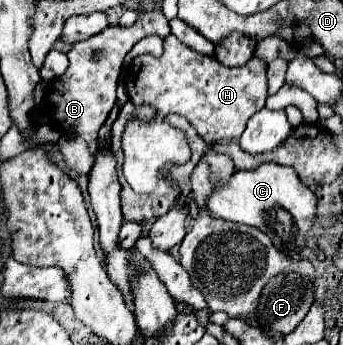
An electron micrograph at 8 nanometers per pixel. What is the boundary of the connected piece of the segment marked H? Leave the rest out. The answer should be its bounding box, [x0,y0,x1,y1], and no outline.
[125,37,267,143]

